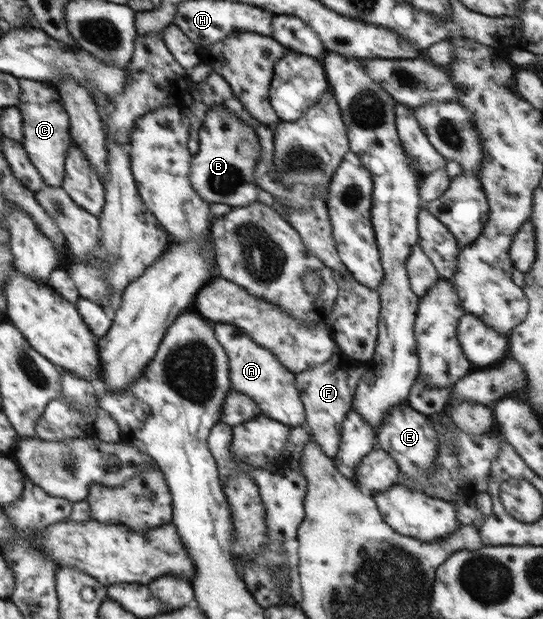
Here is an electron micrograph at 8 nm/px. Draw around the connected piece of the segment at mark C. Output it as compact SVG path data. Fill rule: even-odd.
M20 78L20 110L23 120L23 146L28 152L32 164L44 176L49 186L59 187L64 183L64 165L68 157L68 149L73 143L71 139L71 118L64 108L60 93L55 85L47 82Z

